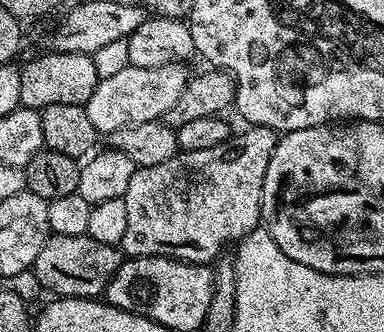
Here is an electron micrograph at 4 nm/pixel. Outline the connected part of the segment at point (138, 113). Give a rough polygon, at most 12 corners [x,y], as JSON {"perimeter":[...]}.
{"perimeter":[[178,60],[100,77],[96,134],[158,121],[185,91]]}

